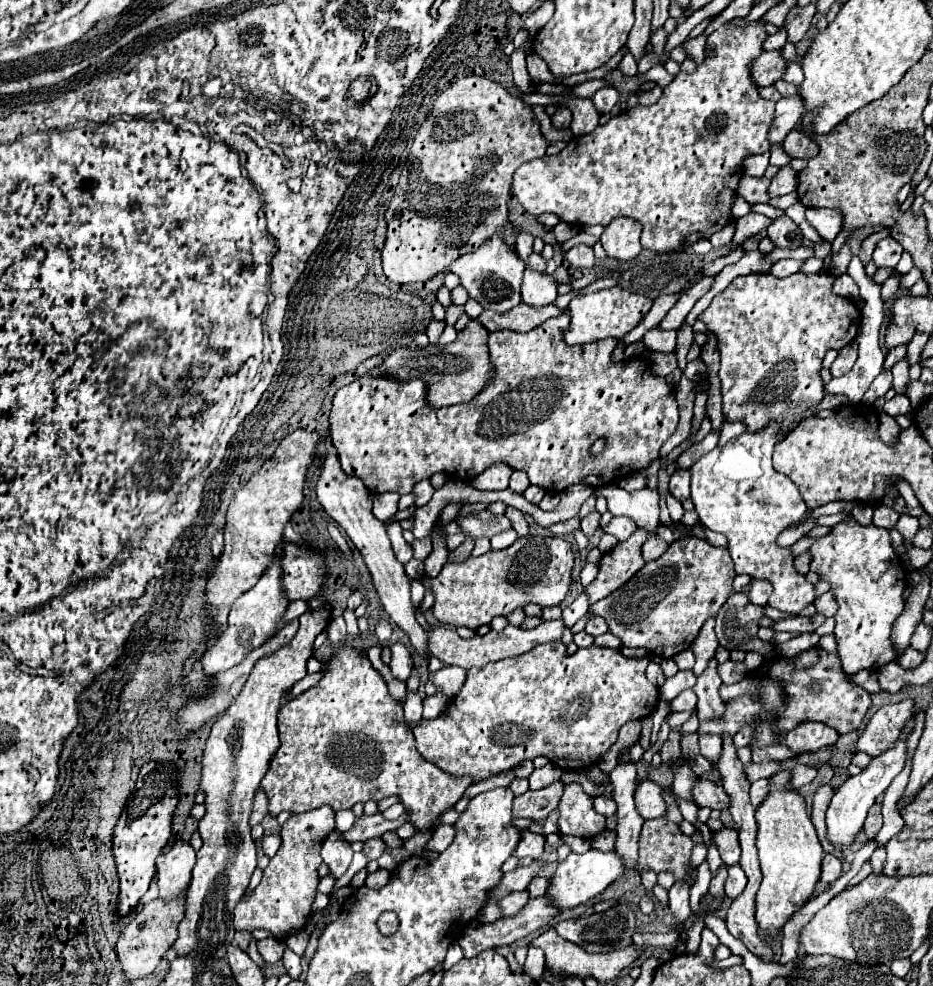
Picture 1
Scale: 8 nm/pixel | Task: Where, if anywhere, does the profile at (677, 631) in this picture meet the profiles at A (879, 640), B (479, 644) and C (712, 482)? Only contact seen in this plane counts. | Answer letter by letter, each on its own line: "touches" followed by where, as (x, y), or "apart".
A: apart
B: apart
C: touches (732, 560)

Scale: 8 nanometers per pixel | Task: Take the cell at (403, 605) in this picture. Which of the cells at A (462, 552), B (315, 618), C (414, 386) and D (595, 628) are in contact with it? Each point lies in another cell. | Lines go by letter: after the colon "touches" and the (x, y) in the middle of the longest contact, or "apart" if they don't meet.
A: apart
B: apart
C: touches (351, 474)
D: apart

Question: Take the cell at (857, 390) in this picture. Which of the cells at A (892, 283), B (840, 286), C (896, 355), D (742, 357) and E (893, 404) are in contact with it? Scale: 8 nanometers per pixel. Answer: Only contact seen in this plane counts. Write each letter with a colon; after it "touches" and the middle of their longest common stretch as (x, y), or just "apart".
A: touches (880, 295)
B: touches (855, 282)
C: touches (883, 363)
D: touches (860, 323)
E: apart

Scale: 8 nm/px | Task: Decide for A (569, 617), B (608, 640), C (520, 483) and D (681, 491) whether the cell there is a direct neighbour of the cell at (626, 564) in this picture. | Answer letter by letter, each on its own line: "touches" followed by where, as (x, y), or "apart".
A: touches (588, 595)
B: apart
C: apart
D: apart

